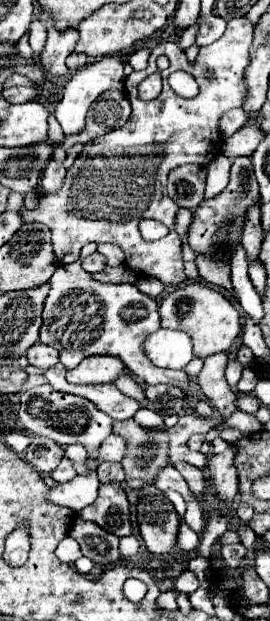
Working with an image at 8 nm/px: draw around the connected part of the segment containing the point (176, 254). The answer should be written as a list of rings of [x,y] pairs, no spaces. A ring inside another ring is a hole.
[[[233,17],[227,23],[227,29],[225,29],[225,33],[223,33],[223,37],[219,41],[199,49],[197,63],[189,63],[187,61],[185,51],[179,47],[179,43],[165,41],[165,43],[157,45],[151,51],[147,69],[133,71],[125,79],[125,93],[127,93],[127,97],[131,101],[131,107],[133,107],[129,121],[123,127],[119,127],[119,129],[115,129],[115,131],[111,131],[111,133],[107,133],[103,137],[97,137],[91,143],[87,143],[87,149],[75,159],[73,167],[69,169],[69,173],[65,177],[65,185],[61,187],[59,193],[41,195],[39,207],[35,211],[29,211],[25,207],[21,209],[21,215],[23,215],[25,223],[39,221],[39,223],[45,223],[51,229],[51,233],[53,233],[51,235],[51,243],[55,247],[57,259],[63,265],[77,261],[81,247],[91,243],[91,241],[93,243],[115,243],[115,245],[119,245],[123,249],[125,265],[129,269],[133,269],[137,273],[151,275],[151,277],[157,277],[165,287],[177,287],[177,285],[187,281],[187,275],[183,273],[183,259],[181,259],[181,237],[179,237],[179,233],[173,227],[179,207],[165,193],[167,175],[169,175],[169,171],[173,171],[175,167],[185,165],[185,163],[209,165],[213,161],[213,157],[219,153],[219,145],[223,145],[223,137],[221,137],[221,131],[219,131],[219,119],[227,111],[231,111],[235,107],[241,107],[245,103],[245,97],[247,97],[245,69],[249,67],[251,43],[253,43],[253,25],[247,19],[243,19],[243,17]],[[159,55],[167,55],[171,59],[171,65],[165,71],[161,71],[163,91],[159,93],[157,99],[143,101],[143,99],[137,97],[137,87],[139,87],[139,83],[145,77],[149,77],[151,73],[157,71],[155,61],[157,61]],[[179,69],[191,73],[197,79],[197,83],[199,83],[199,95],[197,97],[193,97],[193,99],[177,97],[175,91],[169,87],[167,77],[173,71],[179,71]],[[141,219],[157,219],[157,221],[161,221],[163,225],[169,227],[169,233],[163,239],[159,239],[159,241],[151,241],[151,243],[143,241],[141,233],[137,229]]]

